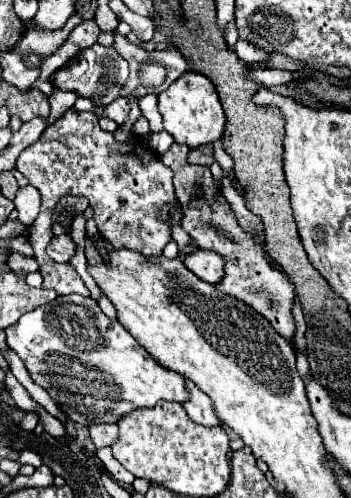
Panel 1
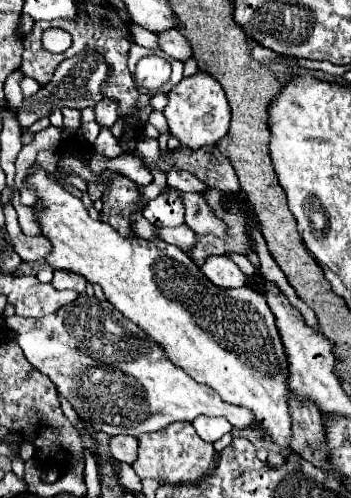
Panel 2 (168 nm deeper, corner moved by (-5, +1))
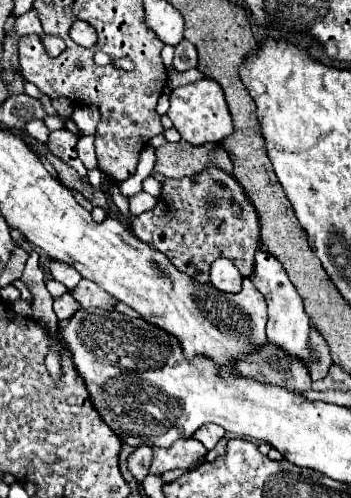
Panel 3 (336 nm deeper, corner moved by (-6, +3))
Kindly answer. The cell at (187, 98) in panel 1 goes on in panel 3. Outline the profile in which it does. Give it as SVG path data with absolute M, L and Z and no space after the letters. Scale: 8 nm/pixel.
M202 79L190 85L182 85L172 91L170 95L170 109L168 117L174 123L174 129L180 133L180 137L192 145L204 145L204 143L218 143L224 137L232 135L234 123L228 113L228 105L222 93L222 87L212 79Z

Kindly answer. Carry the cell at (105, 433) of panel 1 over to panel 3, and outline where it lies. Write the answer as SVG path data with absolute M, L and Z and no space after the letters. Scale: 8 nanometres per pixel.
M142 445L130 455L128 469L138 481L142 481L148 475L148 471L150 471L150 463L152 463L152 447L144 447Z

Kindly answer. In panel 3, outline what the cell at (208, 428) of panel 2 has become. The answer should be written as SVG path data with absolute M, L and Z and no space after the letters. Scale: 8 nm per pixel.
M208 425L208 427L200 427L200 431L196 431L194 439L204 443L204 447L210 451L216 447L216 443L224 437L224 429L222 427L216 427L216 425Z

